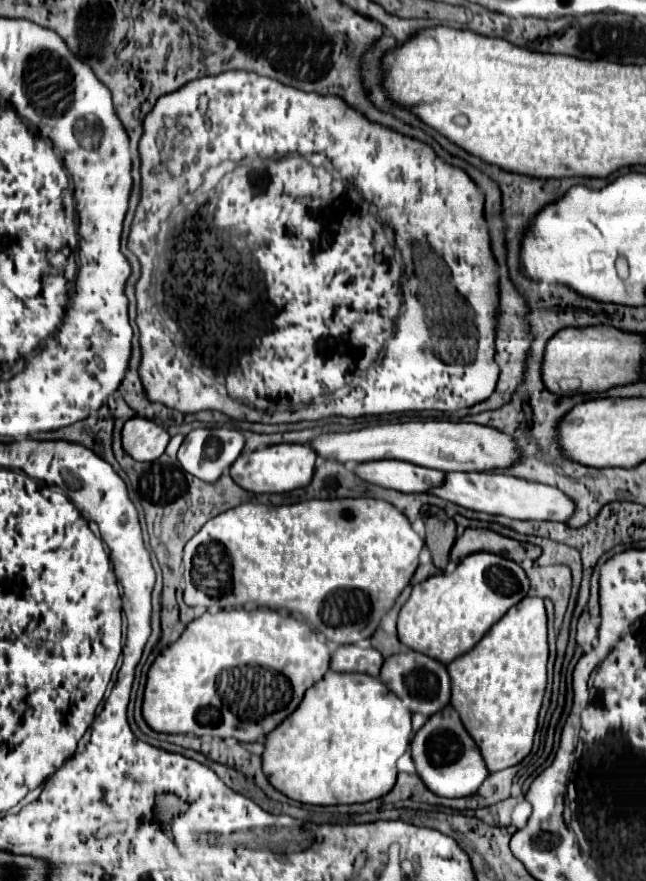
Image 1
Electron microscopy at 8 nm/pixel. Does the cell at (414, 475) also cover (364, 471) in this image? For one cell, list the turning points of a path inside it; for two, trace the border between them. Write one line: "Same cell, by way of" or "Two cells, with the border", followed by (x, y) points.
Same cell, by way of (389, 474)

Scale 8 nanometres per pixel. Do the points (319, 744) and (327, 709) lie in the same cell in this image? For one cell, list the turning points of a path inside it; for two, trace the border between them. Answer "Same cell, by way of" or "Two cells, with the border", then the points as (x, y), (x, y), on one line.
Same cell, by way of (325, 726)

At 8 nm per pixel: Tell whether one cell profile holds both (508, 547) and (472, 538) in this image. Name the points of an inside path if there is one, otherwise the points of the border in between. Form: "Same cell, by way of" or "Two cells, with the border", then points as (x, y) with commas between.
Same cell, by way of (492, 541)

